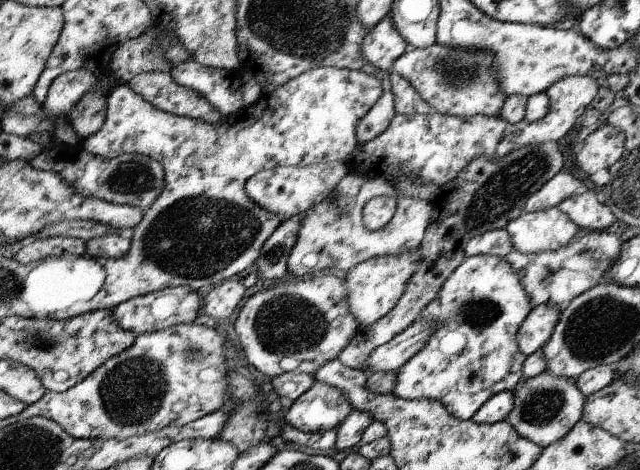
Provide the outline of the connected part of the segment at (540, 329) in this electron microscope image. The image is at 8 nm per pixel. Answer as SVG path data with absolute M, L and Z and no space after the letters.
M537 305L527 315L526 321L519 327L518 343L519 351L524 357L542 350L554 334L559 319L562 318L563 309L555 309L549 305Z

